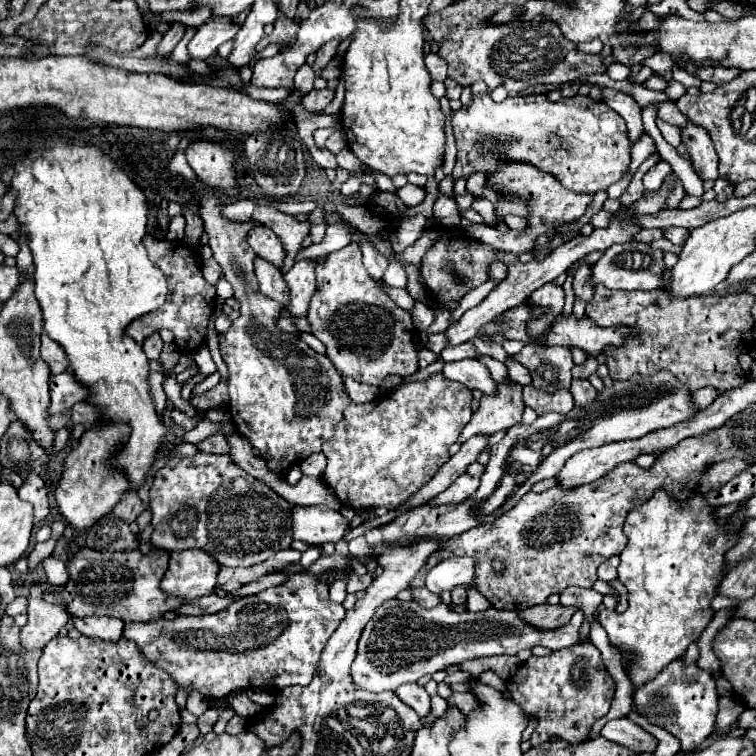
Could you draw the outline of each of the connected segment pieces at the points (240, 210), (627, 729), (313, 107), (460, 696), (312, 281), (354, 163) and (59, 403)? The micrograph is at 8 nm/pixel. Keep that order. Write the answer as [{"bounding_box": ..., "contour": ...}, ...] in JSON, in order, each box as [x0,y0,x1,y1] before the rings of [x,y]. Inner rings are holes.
[{"bounding_box":[222,199,252,221],"contour":[[[244,199],[240,203],[222,203],[222,215],[232,221],[250,221],[252,219],[252,201]]]},{"bounding_box":[602,719,656,753],"contour":[[[614,719],[614,721],[608,721],[604,727],[602,727],[602,737],[606,737],[608,741],[614,741],[614,743],[620,743],[624,747],[630,747],[634,753],[654,753],[656,749],[656,739],[646,733],[640,725],[628,721],[628,719]]]},{"bounding_box":[302,89,334,115],"contour":[[[312,89],[312,91],[306,93],[306,97],[302,97],[302,107],[304,107],[306,111],[310,111],[312,115],[316,115],[316,113],[320,113],[332,99],[334,99],[334,91],[332,91],[332,89],[322,89],[322,91]]]},{"bounding_box":[448,693,480,715],"contour":[[[452,693],[452,697],[450,697],[448,701],[452,701],[464,715],[468,715],[468,713],[472,713],[474,709],[480,707],[480,701],[478,701],[476,695],[472,695],[472,693]]]},{"bounding_box":[284,259,316,315],"contour":[[[300,259],[292,265],[290,271],[284,273],[284,281],[290,287],[290,305],[286,307],[292,315],[306,315],[310,297],[316,291],[316,259]]]},{"bounding_box":[336,147,366,173],"contour":[[[344,147],[338,155],[336,155],[336,161],[338,161],[338,165],[342,167],[342,169],[346,169],[346,171],[350,171],[350,173],[364,173],[366,169],[362,169],[362,163],[358,163],[358,157],[348,149],[348,147]]]},{"bounding_box":[50,373,86,415],"contour":[[[62,373],[50,379],[50,415],[58,411],[68,411],[74,403],[80,403],[82,399],[86,399],[86,389],[76,379],[72,379],[70,373]]]}]

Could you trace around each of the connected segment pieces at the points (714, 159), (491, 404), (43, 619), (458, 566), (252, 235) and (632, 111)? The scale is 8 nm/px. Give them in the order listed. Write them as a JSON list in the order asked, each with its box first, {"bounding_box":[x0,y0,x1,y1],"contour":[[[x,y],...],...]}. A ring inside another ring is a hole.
[{"bounding_box":[682,123,718,181],"contour":[[[688,123],[688,127],[682,129],[682,141],[688,143],[692,167],[698,173],[698,177],[702,181],[716,181],[718,179],[718,155],[714,151],[714,145],[708,133],[702,127]]]},{"bounding_box":[458,385,524,443],"contour":[[[498,385],[498,393],[494,397],[484,395],[480,399],[480,407],[460,433],[458,443],[464,443],[474,435],[492,435],[518,425],[524,407],[520,385]]]},{"bounding_box":[20,585,68,651],"contour":[[[36,585],[28,597],[28,623],[20,631],[20,641],[26,651],[40,651],[66,625],[68,613],[62,605],[52,605],[42,599],[42,589]]]},{"bounding_box":[426,557,474,594],"contour":[[[470,557],[444,559],[436,567],[432,567],[426,577],[426,587],[435,594],[452,591],[458,585],[474,585],[474,559]]]},{"bounding_box":[248,227,286,269],"contour":[[[260,227],[260,229],[252,229],[248,233],[248,245],[256,251],[258,257],[274,263],[274,267],[282,269],[284,259],[286,259],[286,251],[282,241],[276,237],[276,233],[270,227]]]},{"bounding_box":[602,87,644,143],"contour":[[[602,87],[602,101],[610,109],[614,109],[618,115],[624,117],[624,121],[628,125],[628,137],[634,143],[644,131],[644,127],[642,127],[642,109],[634,101],[634,97],[626,95],[622,91],[614,91],[614,89],[608,89],[608,87]]]}]

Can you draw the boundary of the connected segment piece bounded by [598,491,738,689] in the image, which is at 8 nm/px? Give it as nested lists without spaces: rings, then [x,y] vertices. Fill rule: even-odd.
[[[656,491],[650,501],[636,507],[626,517],[624,535],[628,543],[620,553],[622,563],[618,567],[618,579],[628,589],[628,609],[624,613],[604,609],[598,613],[598,621],[606,629],[610,645],[622,655],[624,671],[634,689],[654,679],[668,663],[680,659],[686,647],[700,637],[714,617],[710,599],[716,595],[716,587],[724,575],[724,553],[738,541],[738,531],[728,531],[726,523],[718,523],[712,509],[714,507],[698,493],[680,507],[664,491]]]

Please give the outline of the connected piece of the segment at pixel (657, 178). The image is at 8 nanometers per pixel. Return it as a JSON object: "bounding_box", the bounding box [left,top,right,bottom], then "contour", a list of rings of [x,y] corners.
{"bounding_box":[642,160,672,191],"contour":[[[661,160],[644,175],[642,182],[646,191],[655,191],[659,189],[664,178],[668,173],[672,172],[672,168],[667,161]]]}

